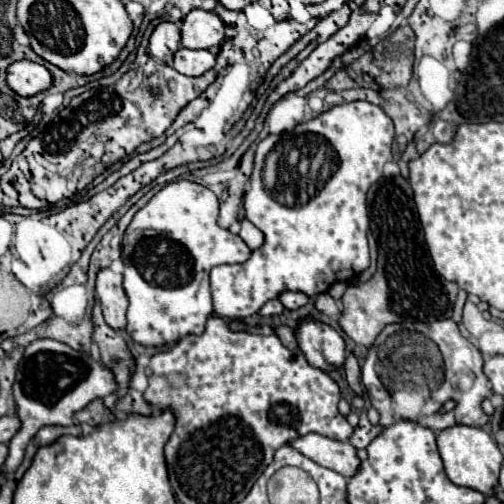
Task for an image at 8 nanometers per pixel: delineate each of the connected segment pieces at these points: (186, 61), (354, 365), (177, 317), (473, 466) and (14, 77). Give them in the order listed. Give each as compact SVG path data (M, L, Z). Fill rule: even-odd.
M179 49L171 63L179 73L187 77L199 77L215 65L215 55L211 51L193 51L193 49Z
M349 353L349 357L347 357L347 361L345 361L345 375L347 375L347 383L349 383L349 387L351 387L357 395L363 395L359 363L357 363L357 359L355 359L351 353Z
M173 181L155 193L145 207L141 207L129 223L123 237L123 289L129 297L127 309L127 333L131 339L145 347L161 347L175 343L181 337L203 333L203 323L213 315L209 271L223 263L243 263L251 255L251 249L239 235L217 225L219 201L215 193L199 183Z
M453 425L453 427L437 433L437 445L439 445L439 453L445 463L447 477L455 485L471 487L483 495L495 495L495 491L499 487L499 469L503 463L503 455L487 431L483 431L479 427Z
M15 61L7 69L7 85L21 97L37 95L49 89L53 83L51 73L33 61Z

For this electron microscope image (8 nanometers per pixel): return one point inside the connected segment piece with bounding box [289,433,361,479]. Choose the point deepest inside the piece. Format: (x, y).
(340, 456)

